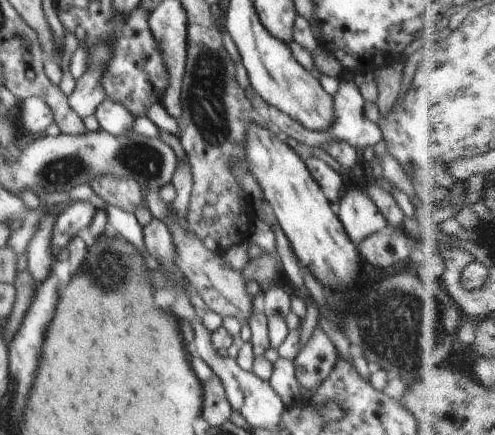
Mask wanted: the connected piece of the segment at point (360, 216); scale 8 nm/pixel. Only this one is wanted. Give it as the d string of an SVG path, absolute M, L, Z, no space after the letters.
M352 185L338 202L337 216L356 247L370 235L389 230L384 215L374 201L363 189Z

